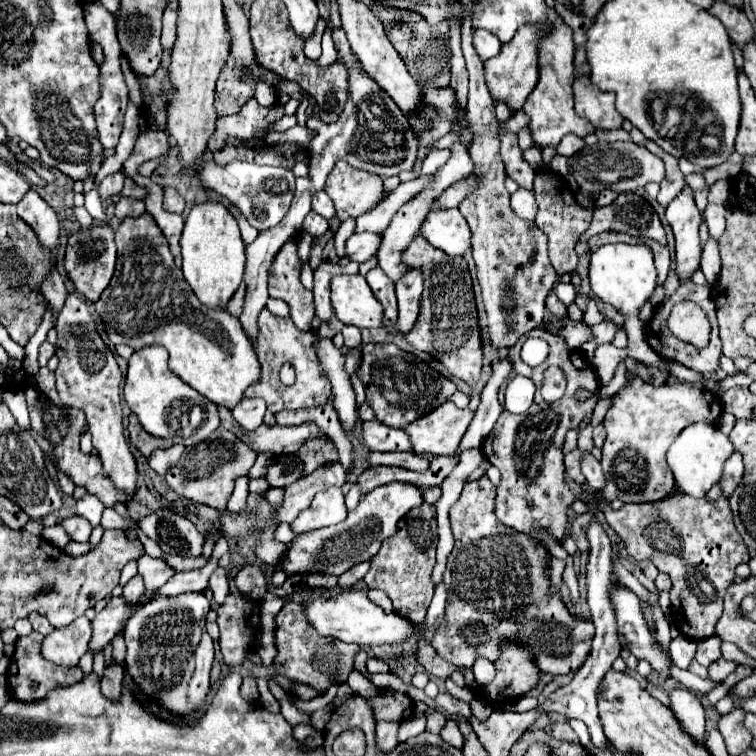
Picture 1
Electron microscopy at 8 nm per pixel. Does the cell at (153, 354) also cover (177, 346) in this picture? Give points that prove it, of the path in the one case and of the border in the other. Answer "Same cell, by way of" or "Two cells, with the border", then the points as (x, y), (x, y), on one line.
Two cells, with the border (135, 350), (143, 349), (148, 345), (163, 345), (169, 353), (170, 371), (219, 408)

